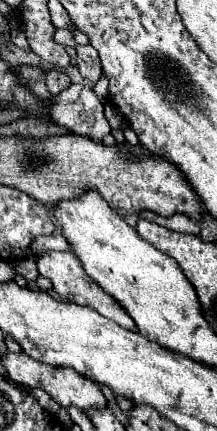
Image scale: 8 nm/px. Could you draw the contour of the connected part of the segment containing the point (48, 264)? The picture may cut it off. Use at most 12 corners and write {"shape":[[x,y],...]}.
{"shape":[[74,252],[36,258],[64,302],[134,330],[134,320],[82,268]]}

